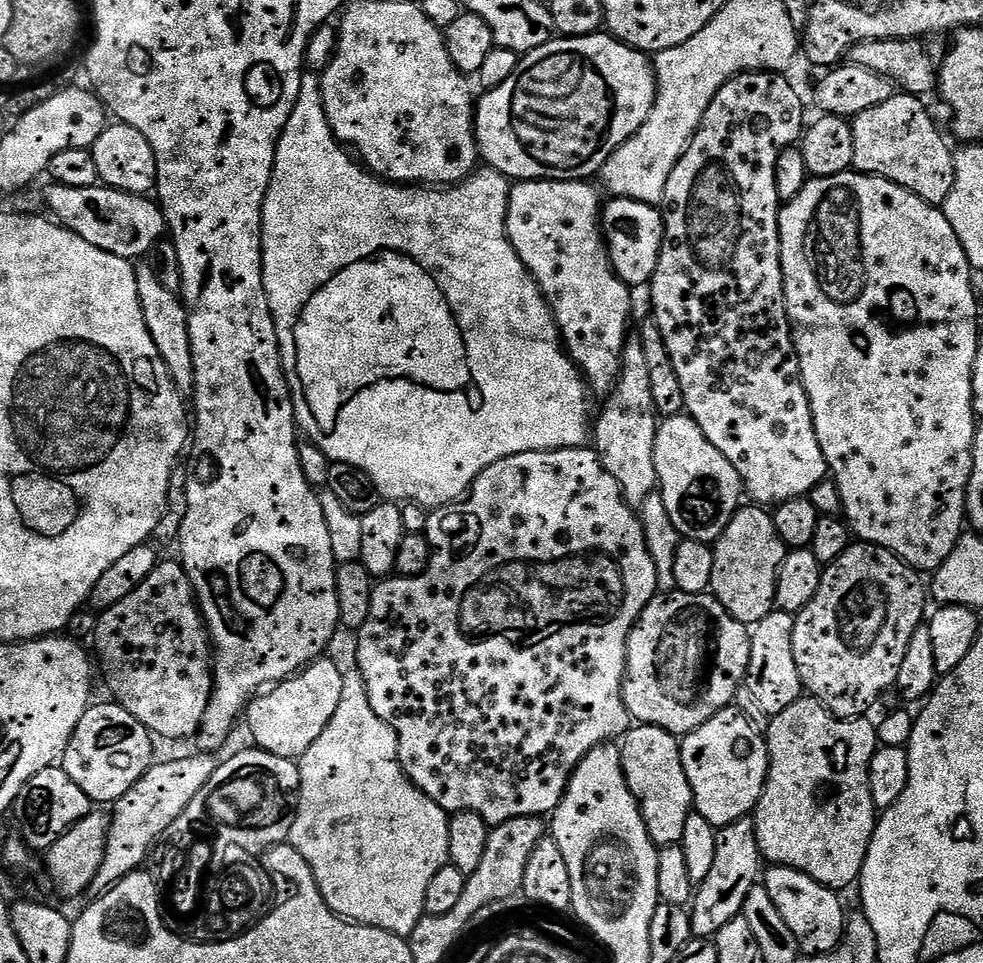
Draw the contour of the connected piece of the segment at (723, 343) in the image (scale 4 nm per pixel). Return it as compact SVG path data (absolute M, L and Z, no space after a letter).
M747 72L735 76L715 95L714 102L706 110L700 123L700 129L688 143L688 149L682 154L678 166L666 182L666 194L662 205L664 217L664 241L658 258L658 266L650 281L652 288L651 317L658 322L662 342L670 350L670 362L674 362L674 374L682 382L684 395L684 412L702 426L702 434L710 438L710 443L718 446L726 454L726 462L734 466L740 475L743 491L753 496L760 506L784 504L787 500L798 500L807 497L814 486L821 484L829 475L828 463L818 446L818 434L814 430L812 411L804 383L800 377L800 359L796 357L796 341L792 334L792 321L788 319L788 304L784 301L784 275L780 257L780 209L782 201L776 185L776 167L778 158L788 148L799 145L806 127L804 120L804 100L799 92L781 73Z

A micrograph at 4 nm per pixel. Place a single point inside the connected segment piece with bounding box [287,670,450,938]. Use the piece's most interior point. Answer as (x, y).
(374, 840)

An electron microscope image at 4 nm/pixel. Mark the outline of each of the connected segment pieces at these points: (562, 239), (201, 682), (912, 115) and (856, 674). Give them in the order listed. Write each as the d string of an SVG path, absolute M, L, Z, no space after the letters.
M521 180L513 183L508 194L508 237L552 309L567 354L580 369L587 387L593 393L608 394L620 376L624 343L630 338L628 319L632 316L634 292L612 269L608 245L604 243L602 199L598 188L597 192L588 180Z
M161 559L150 578L146 578L138 590L133 590L128 597L122 598L122 602L101 612L94 639L94 656L99 671L100 668L104 671L104 680L112 691L111 699L115 703L130 710L130 714L134 714L134 718L138 718L138 722L142 722L142 726L146 726L153 737L184 740L187 736L195 737L199 733L204 725L208 703L212 701L214 649L192 580L179 559Z
M893 94L882 106L874 106L870 110L862 110L862 114L851 117L854 134L854 162L852 168L863 172L865 176L881 176L906 190L910 190L927 204L943 206L946 198L950 198L950 190L954 190L954 174L956 158L954 148L944 141L942 133L936 129L937 121L930 111L929 105L919 96Z
M853 542L849 544L842 558L838 558L833 564L827 565L820 573L820 585L814 594L814 598L808 603L807 608L795 613L794 622L794 662L798 666L800 683L805 689L808 688L813 697L819 700L833 716L841 718L860 718L865 715L864 712L884 691L895 689L898 670L902 670L902 658L906 658L906 650L910 650L910 638L925 623L926 612L924 616L924 596L926 600L926 584L922 581L921 573L912 568L909 564L898 559L890 550L879 548L876 544L866 544L863 542Z

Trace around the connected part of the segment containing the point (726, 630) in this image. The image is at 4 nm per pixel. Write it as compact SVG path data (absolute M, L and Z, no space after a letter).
M676 590L668 595L657 594L653 596L649 604L644 607L644 612L640 615L636 625L633 626L632 633L628 639L628 667L624 681L624 701L628 707L629 714L632 715L633 721L637 725L649 724L650 726L658 726L662 730L674 734L677 738L686 737L694 730L698 730L698 726L710 722L710 718L714 718L714 714L718 714L722 709L729 707L735 701L736 695L739 694L748 675L751 645L752 638L749 629L742 622L738 622L732 617L724 609L722 602L718 602L715 596L708 592L686 594L685 592Z

